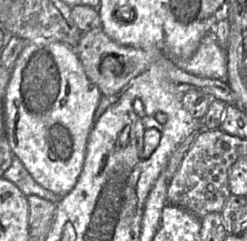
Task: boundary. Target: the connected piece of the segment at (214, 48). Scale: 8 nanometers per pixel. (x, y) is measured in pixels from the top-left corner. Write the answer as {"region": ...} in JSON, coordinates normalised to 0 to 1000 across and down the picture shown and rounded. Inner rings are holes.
{"region":[[[862,141],[834,145],[789,224],[753,253],[700,253],[729,286],[802,320],[915,332],[919,228]]]}

